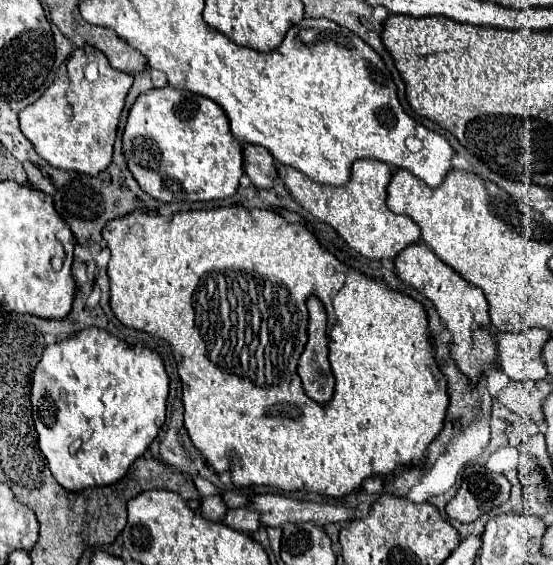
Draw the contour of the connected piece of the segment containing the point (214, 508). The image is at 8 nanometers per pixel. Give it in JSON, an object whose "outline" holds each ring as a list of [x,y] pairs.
{"outline":[[[216,494],[214,496],[204,496],[202,502],[200,502],[200,514],[208,520],[214,520],[214,522],[220,522],[222,516],[226,514],[226,510],[228,508],[224,506],[222,498],[216,496]]]}

